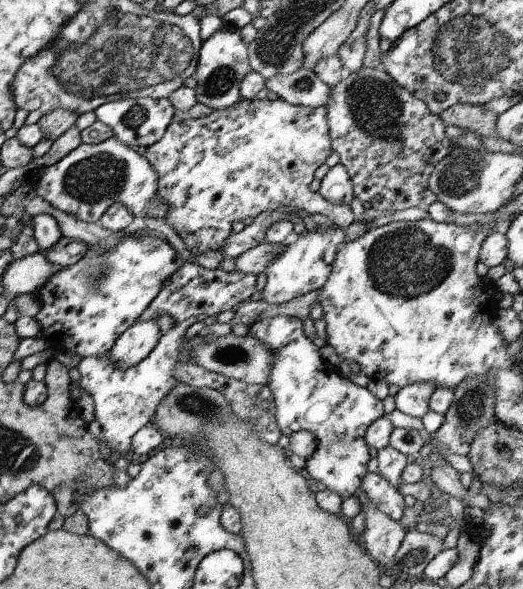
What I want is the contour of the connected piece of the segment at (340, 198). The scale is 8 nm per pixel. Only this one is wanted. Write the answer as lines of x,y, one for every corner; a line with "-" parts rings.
342,164
331,167
321,181
318,193
330,203
350,205
354,198
353,185

